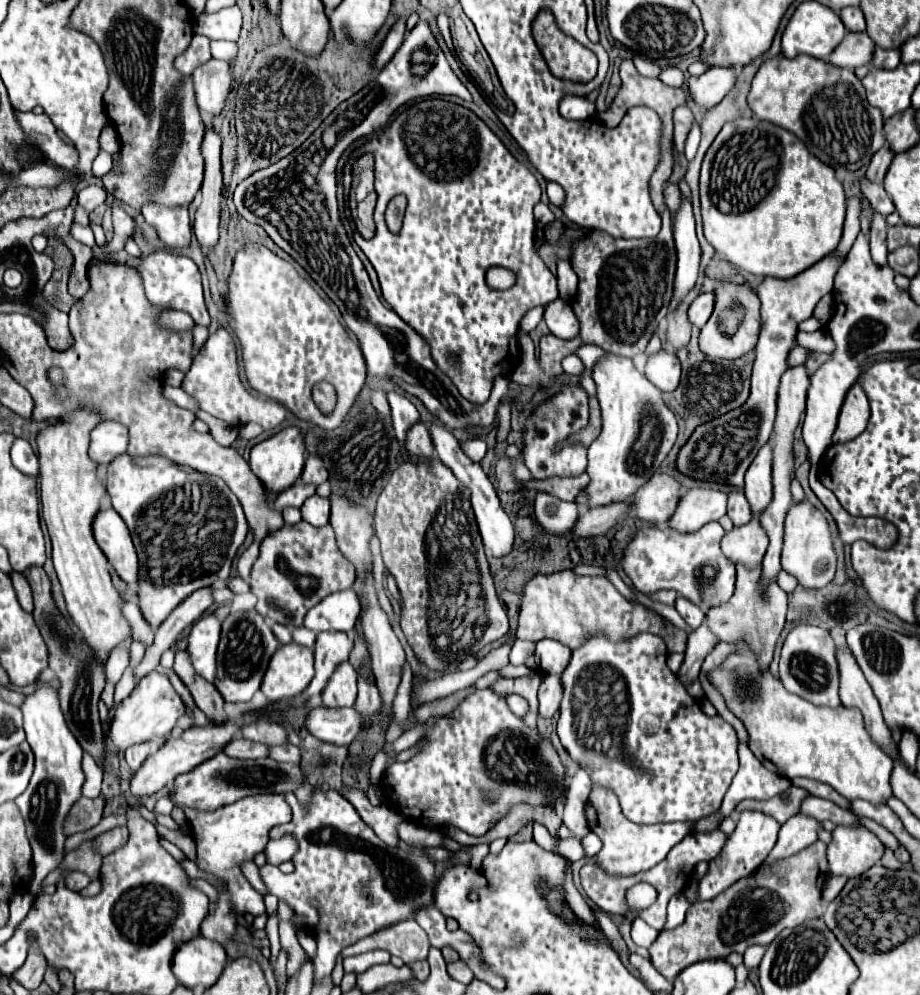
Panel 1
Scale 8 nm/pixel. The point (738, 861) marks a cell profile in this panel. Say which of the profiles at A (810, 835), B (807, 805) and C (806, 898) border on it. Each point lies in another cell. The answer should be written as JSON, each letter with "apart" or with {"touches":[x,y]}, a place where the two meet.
{"A":{"touches":[772,847]},"B":"apart","C":{"touches":[727,888]}}

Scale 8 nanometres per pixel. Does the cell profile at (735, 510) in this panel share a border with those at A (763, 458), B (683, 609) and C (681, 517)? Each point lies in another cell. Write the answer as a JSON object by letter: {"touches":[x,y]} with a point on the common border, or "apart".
{"A":{"touches":[748,504]},"B":"apart","C":{"touches":[726,504]}}

